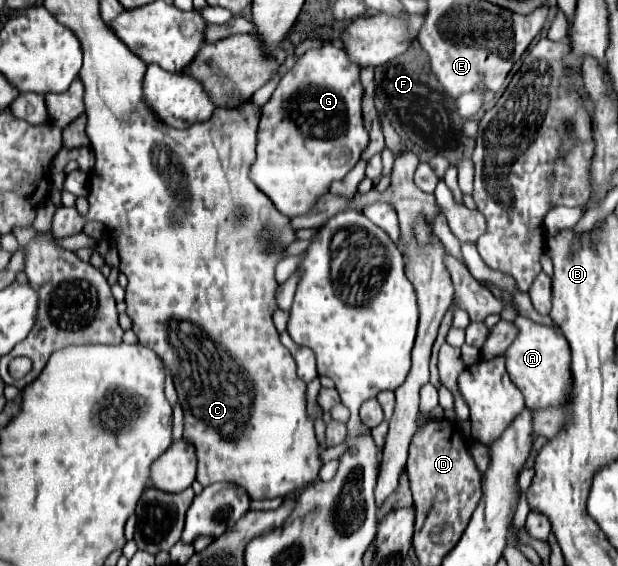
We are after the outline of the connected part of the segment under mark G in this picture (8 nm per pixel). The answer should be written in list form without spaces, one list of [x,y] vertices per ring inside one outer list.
[[[324,44],[322,48],[306,50],[298,56],[294,68],[282,76],[272,98],[262,106],[256,160],[250,166],[250,180],[288,218],[312,210],[312,204],[328,192],[328,186],[334,180],[344,178],[362,158],[362,152],[368,146],[368,132],[362,118],[362,96],[364,88],[360,82],[360,66],[352,64],[342,48]]]

